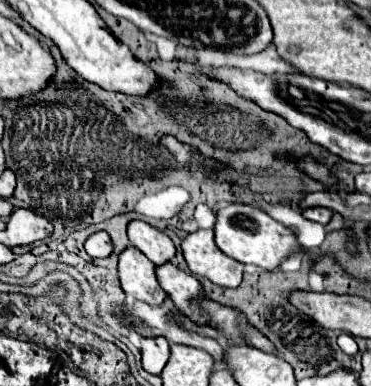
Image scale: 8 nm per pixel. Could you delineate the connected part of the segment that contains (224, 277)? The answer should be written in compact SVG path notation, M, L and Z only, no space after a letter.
M211 229L189 233L183 239L181 249L193 275L203 275L221 287L237 287L241 283L243 265L231 257L225 257L225 253L217 249Z

